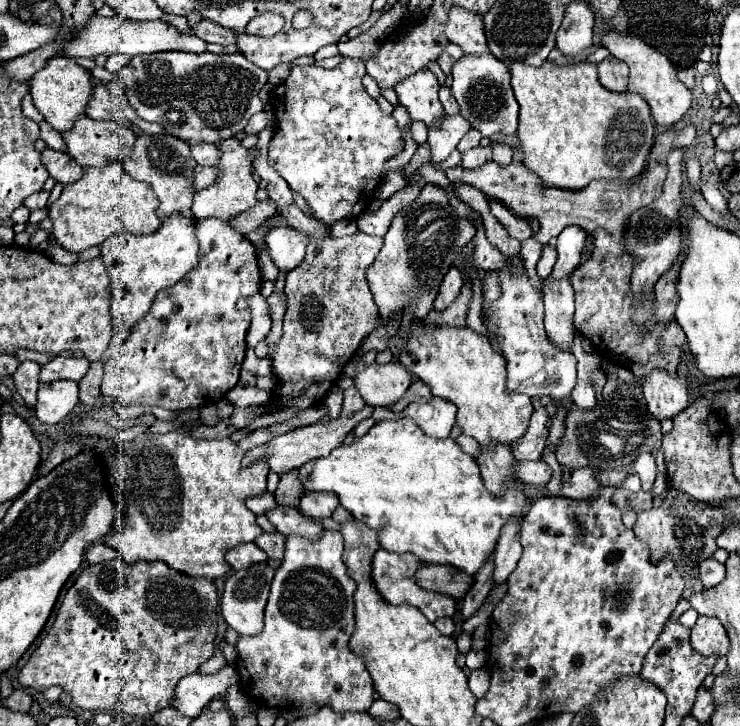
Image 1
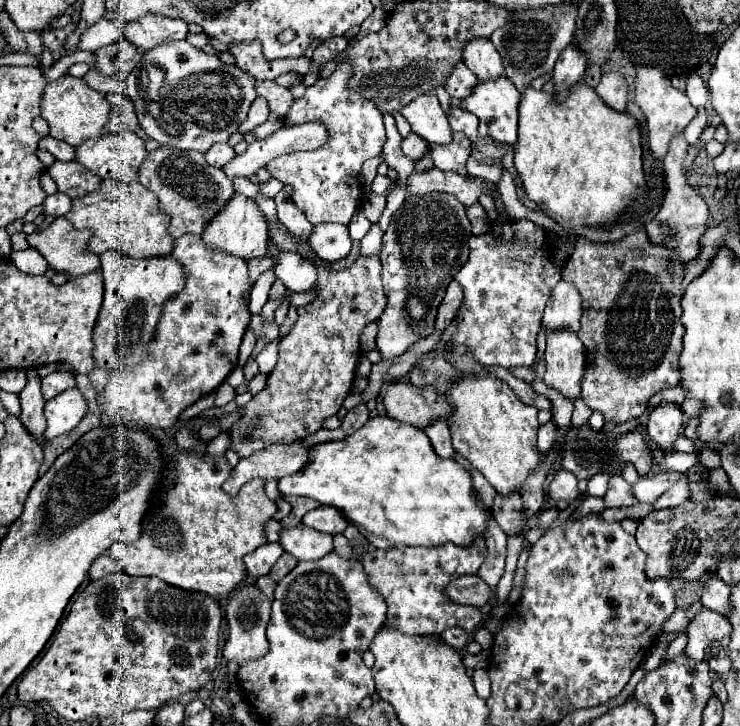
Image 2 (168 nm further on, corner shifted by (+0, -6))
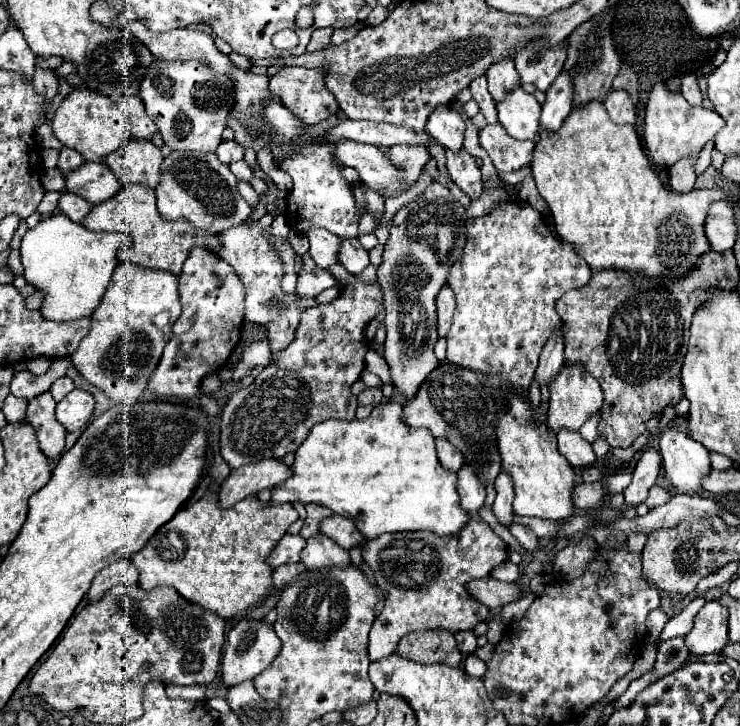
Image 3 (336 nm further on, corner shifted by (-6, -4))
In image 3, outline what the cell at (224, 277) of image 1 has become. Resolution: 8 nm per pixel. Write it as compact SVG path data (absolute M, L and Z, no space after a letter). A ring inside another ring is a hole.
M194 246L190 250L180 274L180 302L182 314L172 326L172 338L146 386L146 392L162 402L186 402L194 398L202 378L228 364L242 336L244 288L234 268L216 252L204 246Z

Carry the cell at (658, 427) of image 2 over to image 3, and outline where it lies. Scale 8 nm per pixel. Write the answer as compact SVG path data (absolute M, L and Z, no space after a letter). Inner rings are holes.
M672 426L660 430L658 438L668 480L680 492L698 494L700 478L710 470L708 450L700 442L690 440L688 434Z

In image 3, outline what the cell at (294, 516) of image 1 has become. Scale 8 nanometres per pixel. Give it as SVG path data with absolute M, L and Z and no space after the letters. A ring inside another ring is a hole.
M312 536L306 540L302 550L302 562L306 568L324 568L324 566L346 566L350 564L350 554L338 546L328 536Z

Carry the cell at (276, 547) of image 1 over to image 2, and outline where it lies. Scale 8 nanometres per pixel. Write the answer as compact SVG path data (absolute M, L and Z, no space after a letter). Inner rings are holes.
M286 552L286 554L280 556L278 562L272 566L272 570L270 570L270 578L272 578L274 582L280 582L280 578L284 578L294 566L296 566L296 558L292 558L292 556Z

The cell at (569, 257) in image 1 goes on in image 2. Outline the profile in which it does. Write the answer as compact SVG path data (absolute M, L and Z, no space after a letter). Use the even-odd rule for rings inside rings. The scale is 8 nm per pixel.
M560 280L546 304L544 310L544 318L542 318L542 328L544 332L552 332L552 330L580 330L580 314L582 314L582 298L576 292L576 288L566 282Z

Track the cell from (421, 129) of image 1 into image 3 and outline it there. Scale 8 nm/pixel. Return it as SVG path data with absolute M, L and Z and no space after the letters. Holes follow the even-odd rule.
M398 144L390 146L386 156L406 172L408 184L414 184L424 168L424 164L430 160L430 154L426 146L410 146L410 144Z

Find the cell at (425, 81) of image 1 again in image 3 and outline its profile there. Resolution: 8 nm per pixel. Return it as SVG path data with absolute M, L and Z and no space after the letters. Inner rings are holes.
M448 104L434 108L426 120L426 132L448 150L456 152L462 148L464 122Z

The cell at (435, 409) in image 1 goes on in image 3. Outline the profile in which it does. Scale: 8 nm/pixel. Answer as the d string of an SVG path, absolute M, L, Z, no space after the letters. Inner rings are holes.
M436 438L436 450L438 450L438 460L444 468L458 472L458 468L464 466L462 452L454 444L450 444L446 438Z

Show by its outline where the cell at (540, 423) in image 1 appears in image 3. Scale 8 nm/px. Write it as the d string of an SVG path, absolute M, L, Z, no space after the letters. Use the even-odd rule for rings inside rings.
M560 430L556 434L558 438L558 452L576 468L586 468L592 466L596 460L596 454L592 446L574 430Z

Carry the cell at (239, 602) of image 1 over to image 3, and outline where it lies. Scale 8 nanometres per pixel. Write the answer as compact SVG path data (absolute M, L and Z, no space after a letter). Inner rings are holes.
M242 618L230 632L228 632L228 644L224 650L224 660L222 660L222 680L226 686L240 684L242 680L252 680L262 672L264 668L270 666L270 662L278 656L280 652L280 638L276 636L272 624L264 620L252 620L252 618Z

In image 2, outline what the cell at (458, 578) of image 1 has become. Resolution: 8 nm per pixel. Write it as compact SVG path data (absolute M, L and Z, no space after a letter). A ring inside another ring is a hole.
M460 576L454 578L448 588L446 594L456 602L456 604L466 604L466 606L476 606L482 608L490 602L492 598L492 588L480 580L478 576Z

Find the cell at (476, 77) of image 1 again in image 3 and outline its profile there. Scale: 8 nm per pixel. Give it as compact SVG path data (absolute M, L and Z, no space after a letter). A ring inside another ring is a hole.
M520 86L496 102L498 122L516 140L534 140L540 130L540 104Z

